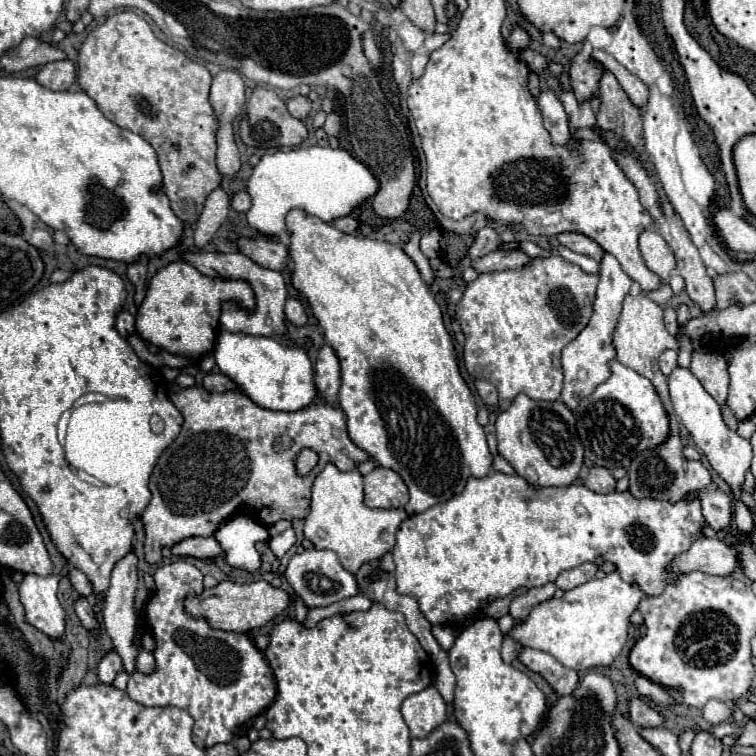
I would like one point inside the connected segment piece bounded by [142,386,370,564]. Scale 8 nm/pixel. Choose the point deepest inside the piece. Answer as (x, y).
(232, 455)

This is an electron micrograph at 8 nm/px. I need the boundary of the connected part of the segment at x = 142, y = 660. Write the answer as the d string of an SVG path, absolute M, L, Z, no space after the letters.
M140 648L138 658L136 658L136 668L138 668L140 672L152 672L152 668L154 668L154 666L156 666L154 654L152 654L152 652L148 652L148 650L144 650L144 648Z

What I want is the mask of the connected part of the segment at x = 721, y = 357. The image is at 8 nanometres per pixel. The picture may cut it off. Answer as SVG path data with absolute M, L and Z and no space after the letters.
M720 340L716 346L716 352L693 352L692 362L689 369L693 375L700 380L702 388L722 406L722 416L726 424L736 430L738 420L732 414L732 410L726 406L728 398L728 362L732 356L732 342Z

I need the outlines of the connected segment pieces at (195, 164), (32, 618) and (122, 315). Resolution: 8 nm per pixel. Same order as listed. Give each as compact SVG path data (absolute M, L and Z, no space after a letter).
M118 12L106 18L104 24L88 32L78 54L78 76L82 90L96 102L98 110L130 132L140 134L158 154L162 168L162 190L170 200L172 212L188 224L194 224L202 212L206 196L222 182L216 166L216 130L218 116L208 100L212 76L200 62L190 60L178 48L158 40L148 22L134 12Z
M26 574L20 582L20 602L26 608L28 624L50 638L62 638L64 634L64 610L56 598L58 582L58 574Z
M122 310L122 312L118 312L118 316L116 316L116 330L120 332L120 336L128 336L128 334L132 334L134 332L134 316L130 314L130 312L126 312L126 310Z

